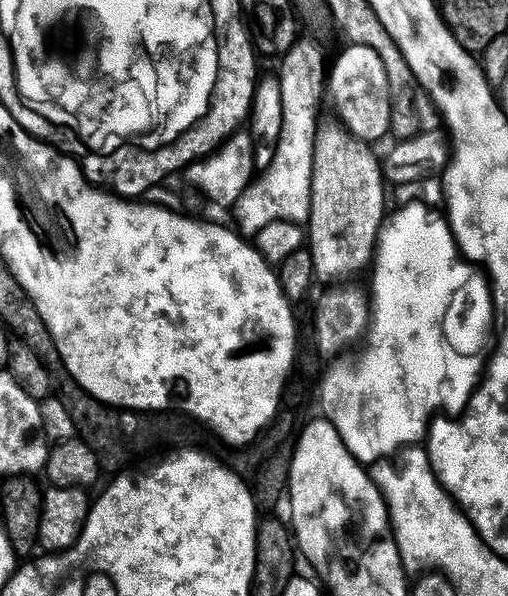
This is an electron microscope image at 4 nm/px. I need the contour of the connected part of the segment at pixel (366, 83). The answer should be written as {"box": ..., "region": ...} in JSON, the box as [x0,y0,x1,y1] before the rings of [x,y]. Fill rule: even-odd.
{"box":[328,45,396,145],"region":[[[353,45],[347,46],[347,51],[339,57],[338,60],[333,60],[332,70],[328,75],[328,95],[334,98],[334,107],[338,112],[336,112],[337,118],[340,122],[351,132],[356,138],[363,139],[365,143],[371,145],[377,144],[377,139],[382,139],[390,131],[390,122],[395,122],[396,116],[392,113],[392,105],[390,104],[390,90],[388,89],[388,73],[384,73],[384,61],[380,61],[380,57],[376,57],[376,53],[372,49],[367,47],[355,47]]]}

